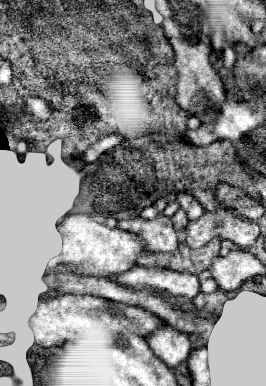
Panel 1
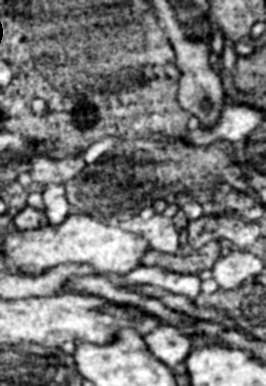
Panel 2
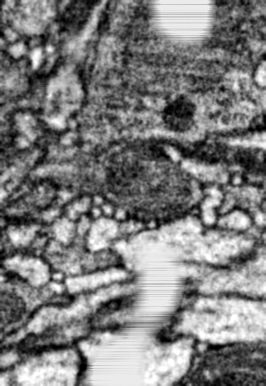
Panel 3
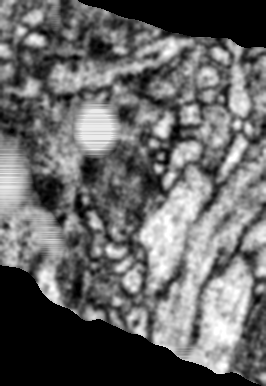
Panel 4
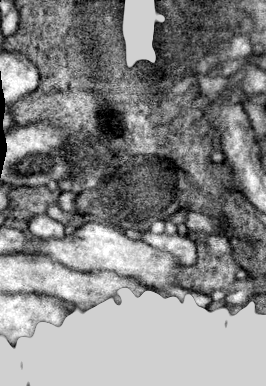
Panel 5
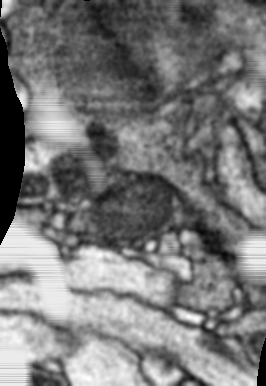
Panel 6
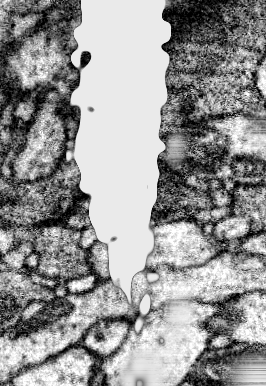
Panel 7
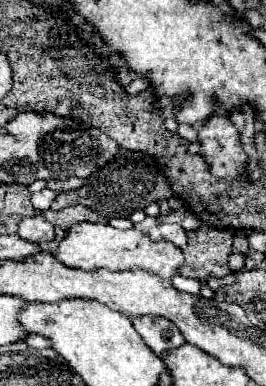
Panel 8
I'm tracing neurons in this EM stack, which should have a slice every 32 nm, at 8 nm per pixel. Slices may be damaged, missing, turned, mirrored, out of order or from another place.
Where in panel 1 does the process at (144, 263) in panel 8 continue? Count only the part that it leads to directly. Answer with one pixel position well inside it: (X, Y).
(81, 243)

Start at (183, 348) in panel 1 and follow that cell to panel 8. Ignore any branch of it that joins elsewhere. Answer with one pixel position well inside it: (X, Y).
(161, 335)

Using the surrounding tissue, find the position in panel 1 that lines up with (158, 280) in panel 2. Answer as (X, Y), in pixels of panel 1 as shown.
(158, 280)

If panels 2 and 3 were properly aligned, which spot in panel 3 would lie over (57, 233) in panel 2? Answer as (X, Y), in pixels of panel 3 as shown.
(208, 233)

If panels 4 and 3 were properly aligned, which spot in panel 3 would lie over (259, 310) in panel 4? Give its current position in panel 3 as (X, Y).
(227, 352)

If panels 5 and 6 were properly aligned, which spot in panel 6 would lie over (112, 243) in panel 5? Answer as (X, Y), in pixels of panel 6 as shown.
(107, 262)

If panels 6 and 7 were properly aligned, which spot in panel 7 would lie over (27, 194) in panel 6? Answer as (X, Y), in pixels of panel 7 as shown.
(251, 173)

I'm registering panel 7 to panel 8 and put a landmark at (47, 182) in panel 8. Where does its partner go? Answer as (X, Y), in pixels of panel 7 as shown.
(218, 182)

